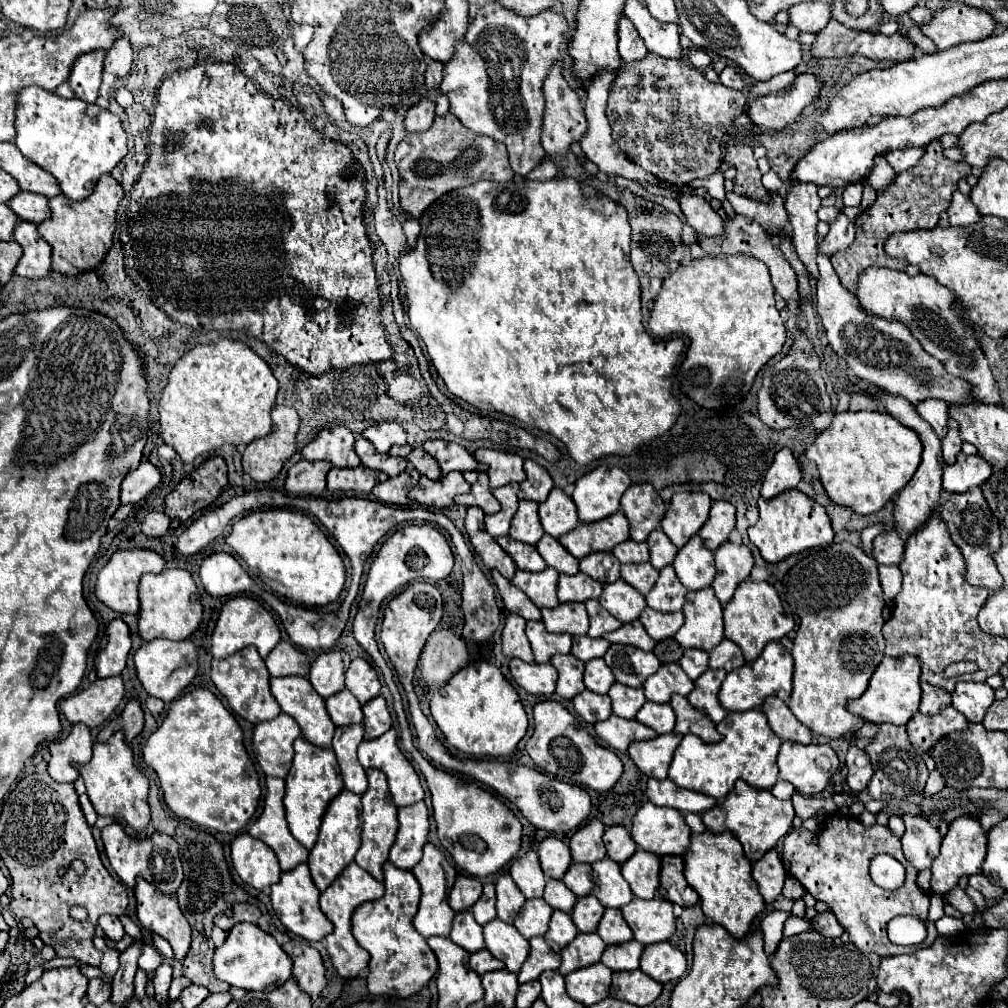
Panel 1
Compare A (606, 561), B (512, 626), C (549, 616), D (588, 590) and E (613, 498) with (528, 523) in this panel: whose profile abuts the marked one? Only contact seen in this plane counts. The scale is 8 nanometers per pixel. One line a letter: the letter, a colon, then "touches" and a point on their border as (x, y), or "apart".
A: apart
B: apart
C: apart
D: apart
E: apart

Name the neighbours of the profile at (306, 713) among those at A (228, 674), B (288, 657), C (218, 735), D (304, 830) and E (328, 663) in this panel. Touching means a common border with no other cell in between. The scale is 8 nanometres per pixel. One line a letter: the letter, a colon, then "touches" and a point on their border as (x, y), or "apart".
A: touches (273, 696)
B: touches (288, 675)
C: apart
D: touches (314, 744)
E: touches (314, 688)

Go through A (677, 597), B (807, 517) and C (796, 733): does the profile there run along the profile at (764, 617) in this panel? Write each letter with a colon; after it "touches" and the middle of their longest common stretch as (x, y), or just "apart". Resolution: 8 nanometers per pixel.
A: apart
B: apart
C: apart

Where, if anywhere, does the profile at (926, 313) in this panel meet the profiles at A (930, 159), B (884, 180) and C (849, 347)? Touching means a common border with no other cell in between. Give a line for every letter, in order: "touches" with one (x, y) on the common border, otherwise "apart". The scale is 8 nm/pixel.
A: touches (875, 267)
B: apart
C: touches (919, 342)

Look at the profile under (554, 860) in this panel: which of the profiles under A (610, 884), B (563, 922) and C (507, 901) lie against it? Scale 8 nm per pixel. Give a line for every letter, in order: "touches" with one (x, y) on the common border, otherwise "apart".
A: apart
B: apart
C: apart

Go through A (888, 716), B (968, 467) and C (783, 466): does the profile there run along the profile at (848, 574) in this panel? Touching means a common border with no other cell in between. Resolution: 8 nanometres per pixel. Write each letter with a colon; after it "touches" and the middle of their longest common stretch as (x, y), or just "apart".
A: touches (863, 693)
B: apart
C: apart

